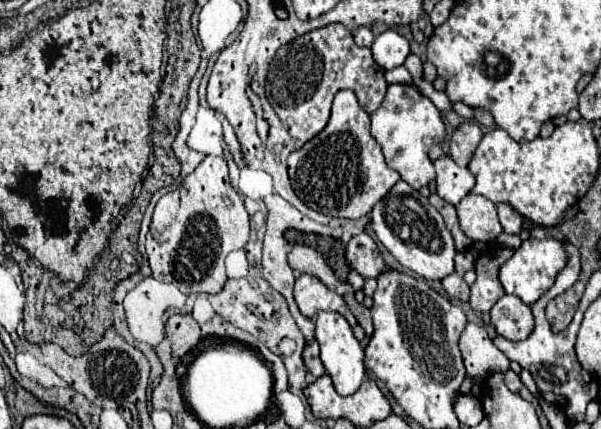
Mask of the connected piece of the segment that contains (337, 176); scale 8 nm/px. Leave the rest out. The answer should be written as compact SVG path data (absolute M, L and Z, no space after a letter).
M338 91L328 125L302 149L290 153L288 173L296 195L314 211L330 217L358 219L400 181L400 173L386 165L376 139L370 135L370 115L354 91Z

